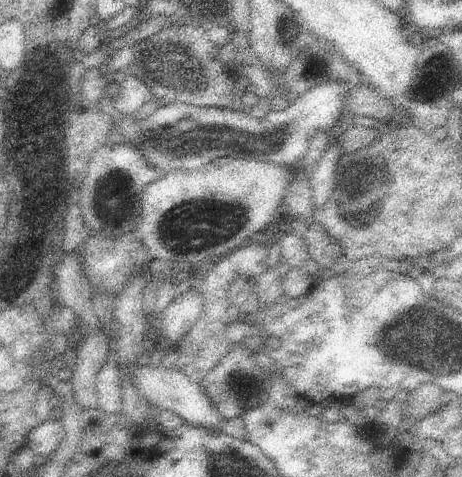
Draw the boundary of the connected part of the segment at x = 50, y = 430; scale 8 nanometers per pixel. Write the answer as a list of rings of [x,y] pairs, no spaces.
[[[55,418],[40,422],[30,433],[26,446],[33,450],[34,454],[43,454],[49,458],[61,444],[64,430],[60,420]]]

